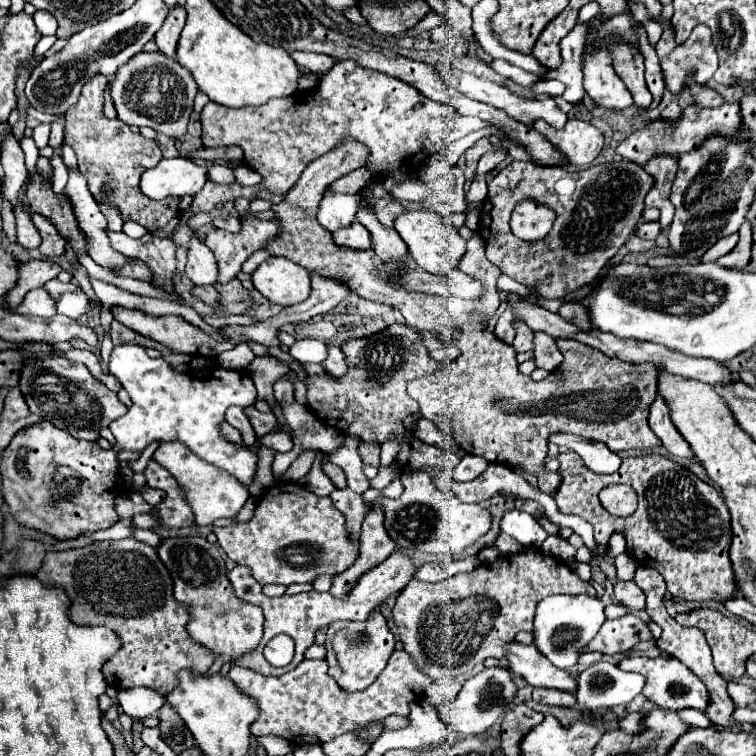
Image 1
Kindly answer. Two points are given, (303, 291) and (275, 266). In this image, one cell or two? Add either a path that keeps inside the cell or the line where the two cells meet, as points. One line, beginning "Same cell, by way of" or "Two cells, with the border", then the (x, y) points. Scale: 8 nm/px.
Same cell, by way of (288, 280)

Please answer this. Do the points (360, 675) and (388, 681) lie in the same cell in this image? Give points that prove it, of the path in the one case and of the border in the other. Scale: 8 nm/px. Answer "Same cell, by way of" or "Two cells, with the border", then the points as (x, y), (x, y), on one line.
Two cells, with the border (333, 677), (340, 686), (340, 689), (348, 693), (364, 691), (380, 676), (392, 654)

